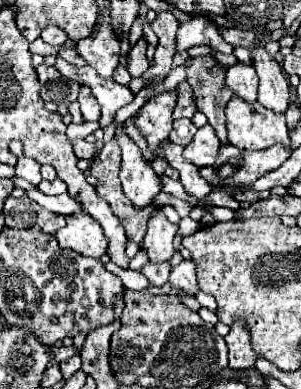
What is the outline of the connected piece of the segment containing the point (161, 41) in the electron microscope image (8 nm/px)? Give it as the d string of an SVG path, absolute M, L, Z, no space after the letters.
M158 12L156 20L152 22L152 30L158 36L158 48L156 48L156 54L154 54L152 68L148 68L148 72L142 74L142 78L144 80L158 78L158 82L162 82L170 74L172 56L176 54L178 20L172 12Z

